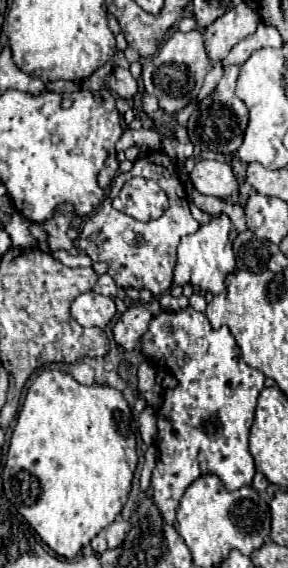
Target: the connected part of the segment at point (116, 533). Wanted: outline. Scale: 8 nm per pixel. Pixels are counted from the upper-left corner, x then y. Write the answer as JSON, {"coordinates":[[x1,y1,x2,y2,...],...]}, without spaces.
{"coordinates":[[117,518,117,520,105,530,109,548,117,548,117,546,121,546,121,544,123,544,123,538,127,536,127,530,131,530,131,524,125,522,123,518]]}

